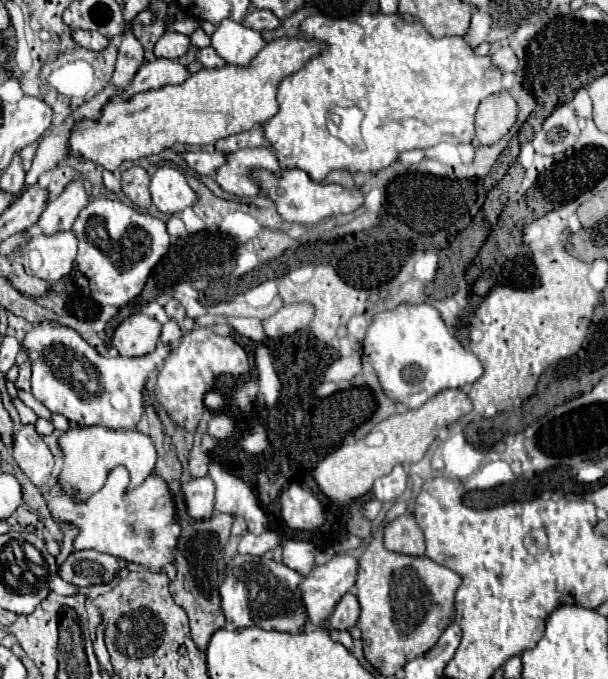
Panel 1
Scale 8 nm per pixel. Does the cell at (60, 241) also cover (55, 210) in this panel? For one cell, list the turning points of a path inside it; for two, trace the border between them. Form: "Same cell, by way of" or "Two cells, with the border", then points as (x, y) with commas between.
Two cells, with the border (38, 232), (51, 235), (55, 234), (55, 232), (72, 229)

